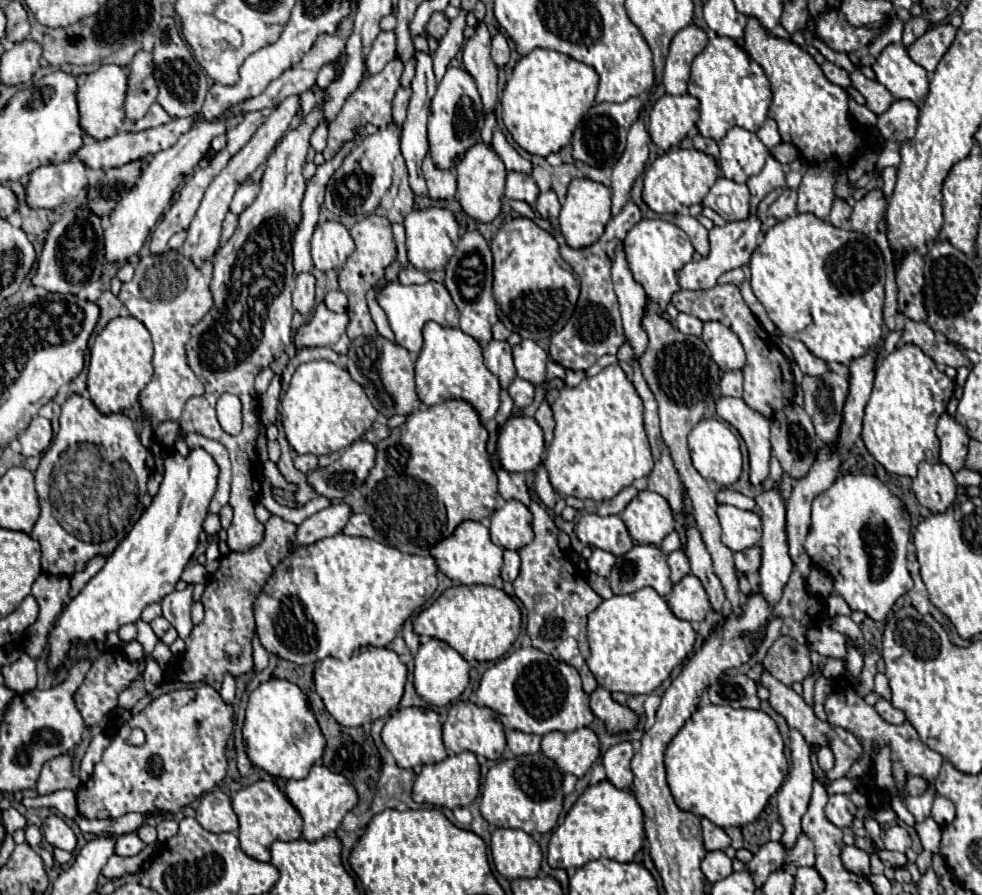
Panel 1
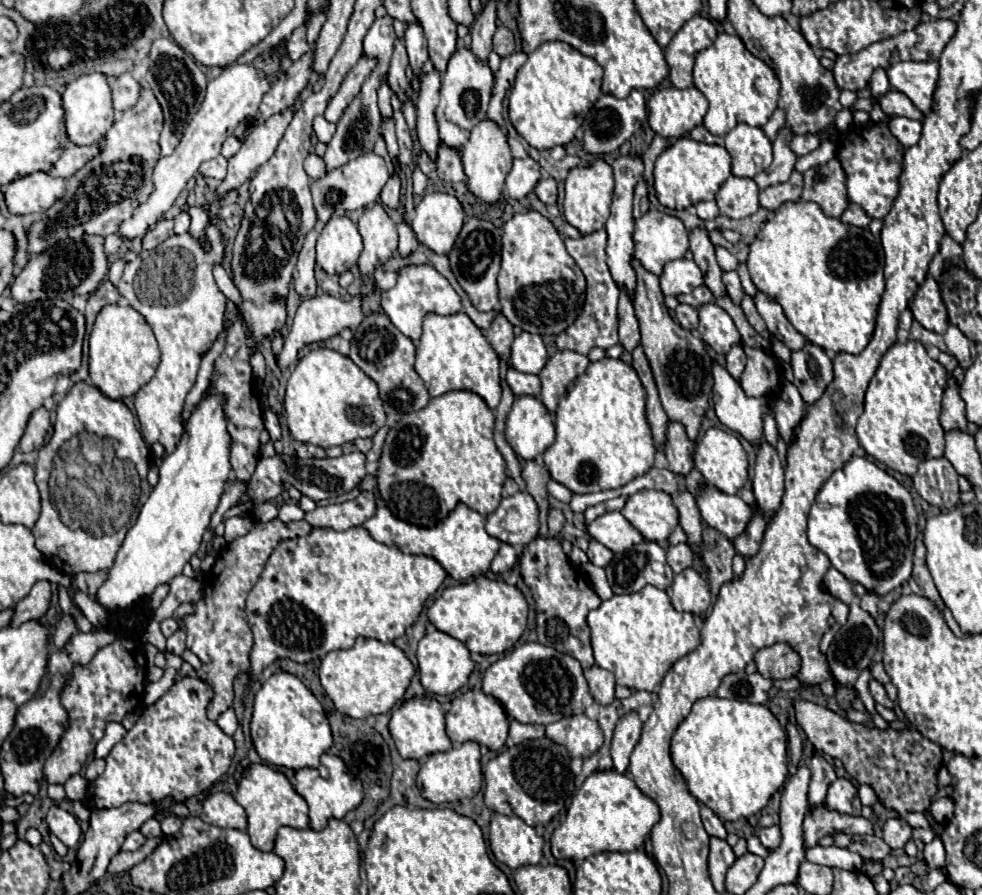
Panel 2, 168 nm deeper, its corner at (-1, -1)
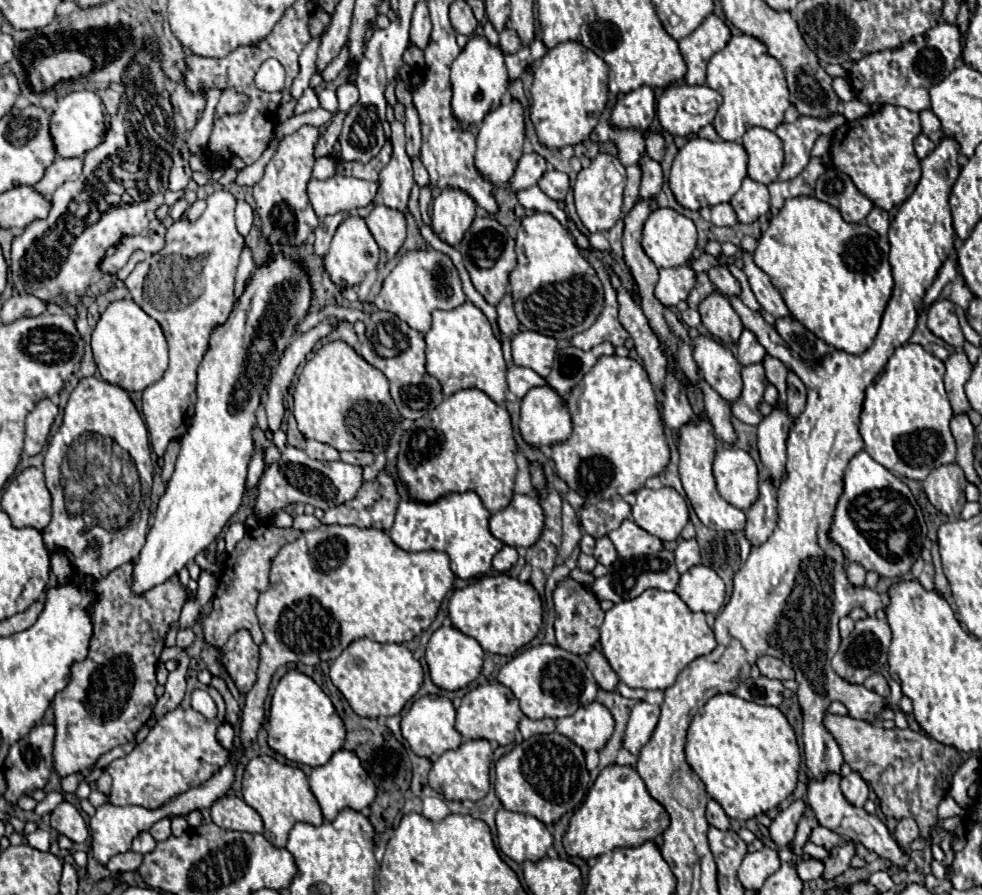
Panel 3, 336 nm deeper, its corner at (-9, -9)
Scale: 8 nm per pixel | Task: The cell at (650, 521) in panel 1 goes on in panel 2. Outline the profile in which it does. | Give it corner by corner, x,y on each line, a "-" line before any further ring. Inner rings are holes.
640,490
626,500
622,516
652,542
664,544
678,526
678,510
666,492

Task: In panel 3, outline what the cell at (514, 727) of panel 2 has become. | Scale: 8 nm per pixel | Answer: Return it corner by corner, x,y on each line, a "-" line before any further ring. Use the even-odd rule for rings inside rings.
522,718
520,720
520,732
524,738
534,736
534,734
544,734
544,732
552,732
554,730
554,722
552,720
530,720
530,718

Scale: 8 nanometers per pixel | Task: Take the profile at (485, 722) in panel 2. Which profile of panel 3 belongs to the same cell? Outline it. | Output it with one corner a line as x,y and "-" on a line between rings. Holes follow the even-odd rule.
500,682
480,684
462,698
462,704
460,704
458,712
456,712
456,730
468,740
484,738
484,740
490,740
490,742
494,742
498,746
506,746
506,744
514,742
518,722
520,722
522,716
524,714
522,714
520,706
518,706
518,700
516,700
516,696
512,694
510,688
506,688

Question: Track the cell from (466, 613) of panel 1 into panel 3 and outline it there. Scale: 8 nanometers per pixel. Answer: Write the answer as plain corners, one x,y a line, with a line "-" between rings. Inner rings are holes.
508,574
482,576
466,588
454,590
448,604
452,624
464,634
476,638
486,652
516,654
542,626
542,600
530,582
520,582

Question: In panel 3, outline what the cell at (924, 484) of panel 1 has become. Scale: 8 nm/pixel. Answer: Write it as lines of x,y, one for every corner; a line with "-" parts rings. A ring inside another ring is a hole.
944,464
934,468
928,474
928,478
922,482
922,488
936,510
946,514
950,520
958,518
958,494
960,494
960,510
966,502
964,472
958,464
-
958,476
960,476
960,484
958,484

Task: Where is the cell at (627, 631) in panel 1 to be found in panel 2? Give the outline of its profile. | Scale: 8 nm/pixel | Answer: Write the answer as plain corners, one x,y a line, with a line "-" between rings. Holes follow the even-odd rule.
644,586
640,592
612,596
588,614
596,666
612,672
618,686
656,692
666,672
700,644
692,614
676,612
664,590

